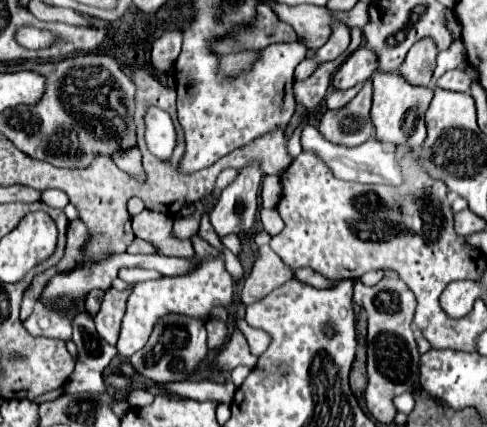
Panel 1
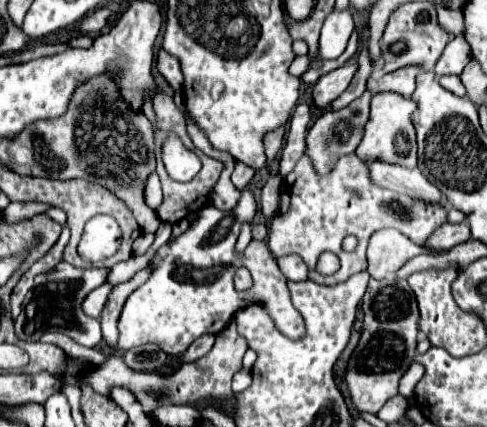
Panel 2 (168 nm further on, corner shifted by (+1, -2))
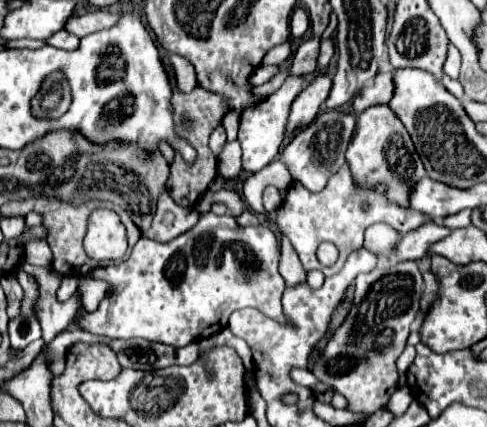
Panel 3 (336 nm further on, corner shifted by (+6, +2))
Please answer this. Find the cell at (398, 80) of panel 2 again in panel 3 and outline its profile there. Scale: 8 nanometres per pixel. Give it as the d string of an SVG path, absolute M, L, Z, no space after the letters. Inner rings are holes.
M378 72L372 82L368 82L360 94L352 102L354 112L362 112L374 104L384 104L390 102L394 96L394 72Z

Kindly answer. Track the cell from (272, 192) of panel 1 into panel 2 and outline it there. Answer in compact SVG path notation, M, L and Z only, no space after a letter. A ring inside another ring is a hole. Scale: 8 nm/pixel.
M271 176L267 180L267 184L263 186L263 192L261 192L261 210L263 210L267 220L271 220L273 214L277 212L279 194L281 194L281 178L279 176Z

